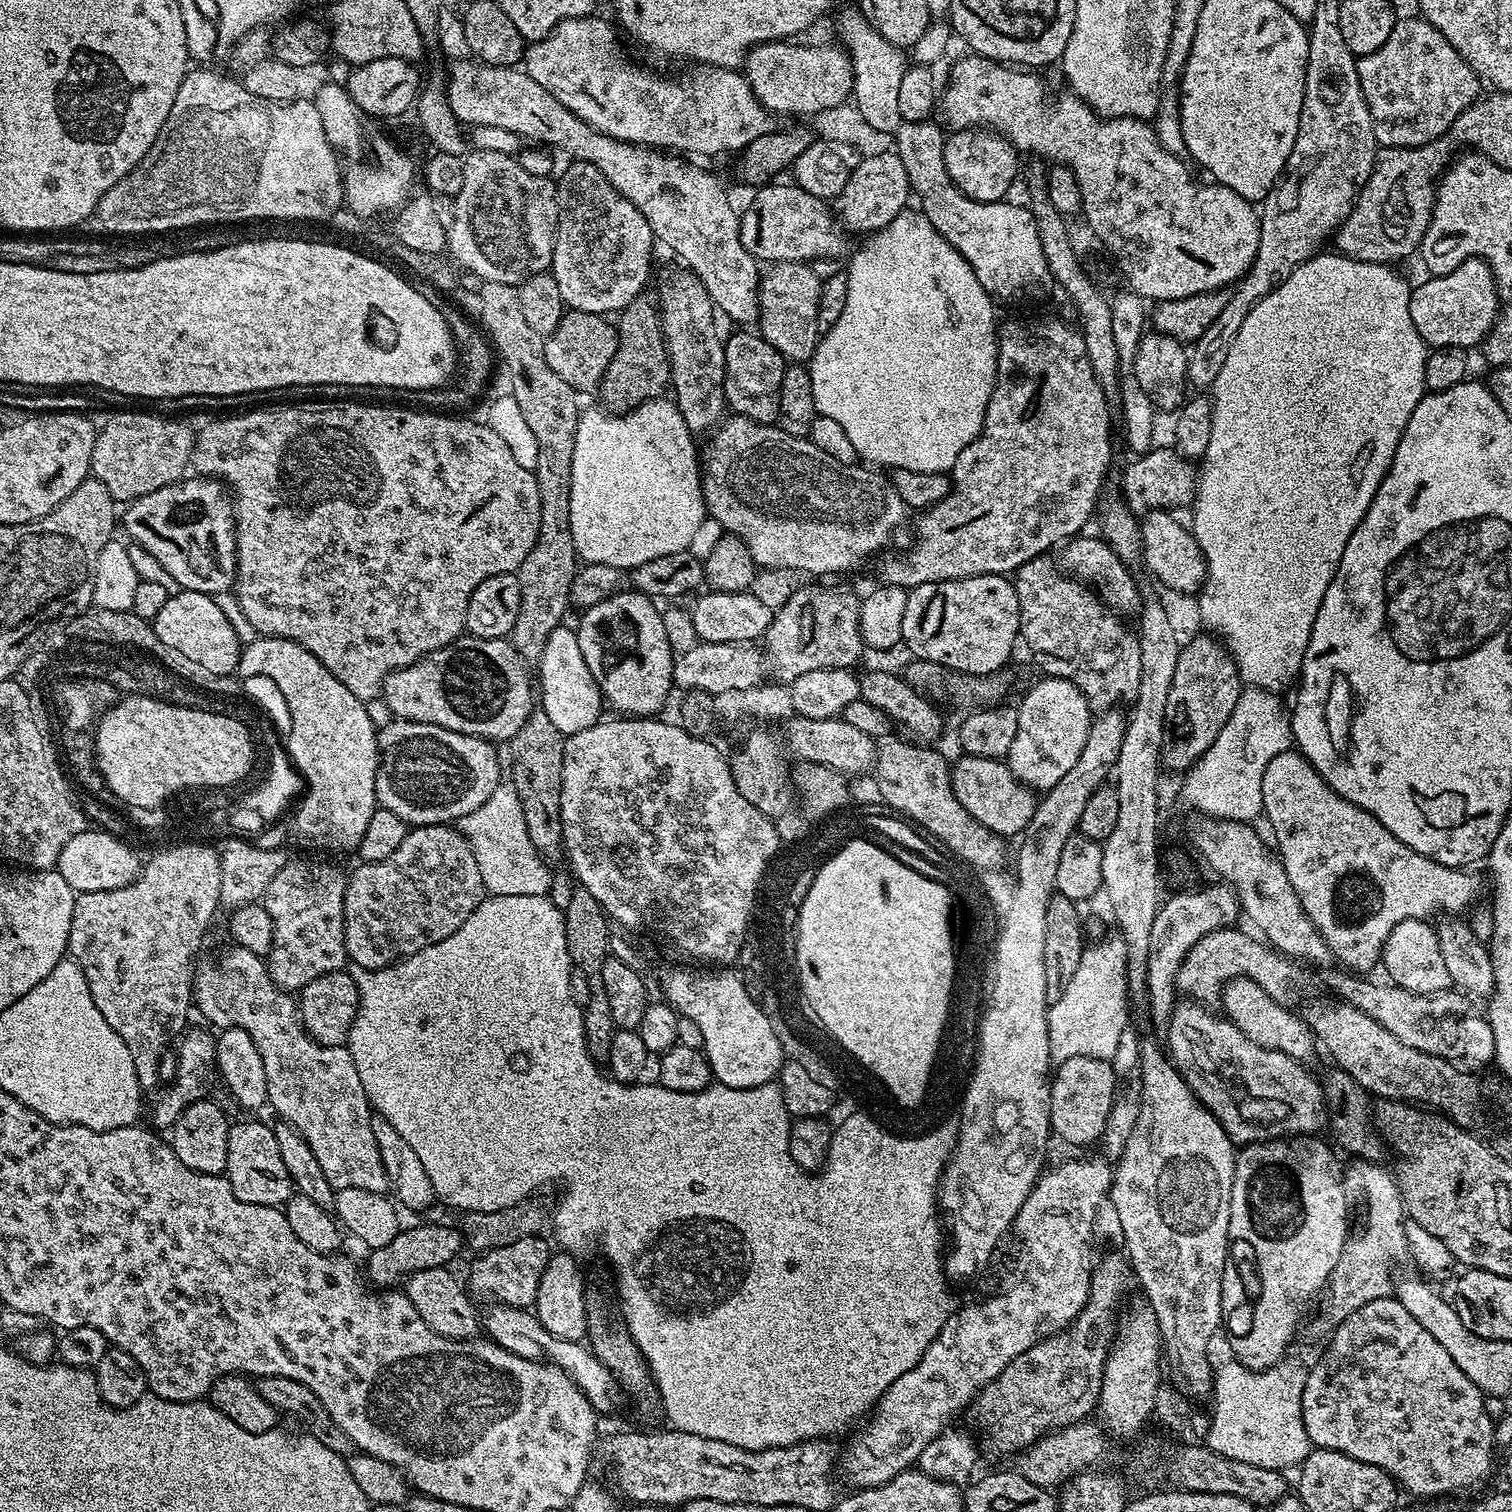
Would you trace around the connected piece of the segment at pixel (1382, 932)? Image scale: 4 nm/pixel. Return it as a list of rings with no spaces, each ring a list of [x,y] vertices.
[[[1298,750],[1280,753],[1274,758],[1274,762],[1270,762],[1270,766],[1266,766],[1266,774],[1262,774],[1262,802],[1264,803],[1263,815],[1268,816],[1268,824],[1272,827],[1273,834],[1276,835],[1277,845],[1275,844],[1275,847],[1278,849],[1280,861],[1284,864],[1286,878],[1290,878],[1290,886],[1294,886],[1294,894],[1298,894],[1298,902],[1302,902],[1302,910],[1306,910],[1306,914],[1310,918],[1310,922],[1314,922],[1318,934],[1322,934],[1333,957],[1337,961],[1341,960],[1339,963],[1353,973],[1368,974],[1375,964],[1377,967],[1381,963],[1386,938],[1390,938],[1390,930],[1394,930],[1394,926],[1398,926],[1398,922],[1432,918],[1436,908],[1438,911],[1444,912],[1440,914],[1464,914],[1464,911],[1467,913],[1481,899],[1478,877],[1467,876],[1467,871],[1458,868],[1447,868],[1446,865],[1434,862],[1430,858],[1410,850],[1410,846],[1398,842],[1398,838],[1394,838],[1394,834],[1390,834],[1390,830],[1386,830],[1386,826],[1382,826],[1382,822],[1378,822],[1378,818],[1374,818],[1358,806],[1346,802],[1346,798],[1342,798],[1336,793]]]

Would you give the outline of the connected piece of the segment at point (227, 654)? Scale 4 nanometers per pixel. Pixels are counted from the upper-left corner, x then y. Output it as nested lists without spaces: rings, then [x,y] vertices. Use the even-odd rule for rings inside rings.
[[[178,591],[169,595],[166,606],[162,606],[162,611],[151,621],[151,626],[162,643],[182,654],[189,665],[196,667],[197,664],[212,676],[232,676],[239,666],[242,639],[216,600],[219,599],[206,592]]]

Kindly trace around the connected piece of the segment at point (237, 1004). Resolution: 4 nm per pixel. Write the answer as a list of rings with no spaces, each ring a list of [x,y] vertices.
[[[232,946],[229,952],[221,954],[220,960],[214,961],[213,964],[204,964],[201,968],[199,965],[195,969],[192,995],[195,1011],[200,1011],[209,1020],[209,1025],[217,1024],[217,1029],[220,1030],[241,1028],[246,1030],[246,1034],[250,1034],[250,1038],[254,1038],[254,1046],[258,1046],[258,1054],[262,1058],[262,1070],[266,1070],[266,1090],[270,1108],[280,1115],[279,1119],[283,1123],[294,1126],[294,1130],[298,1130],[298,1134],[306,1138],[330,1186],[337,1190],[353,1188],[387,1193],[389,1187],[386,1166],[382,1166],[382,1154],[378,1154],[378,1142],[374,1142],[374,1109],[368,1102],[362,1078],[358,1078],[354,1058],[348,1053],[347,1047],[322,1046],[305,1032],[293,993],[276,985],[270,978],[267,963],[250,950]]]

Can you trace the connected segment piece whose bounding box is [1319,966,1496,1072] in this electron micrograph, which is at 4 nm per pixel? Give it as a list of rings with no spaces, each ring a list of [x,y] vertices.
[[[1336,966],[1323,967],[1319,972],[1321,982],[1338,995],[1335,997],[1374,1018],[1406,1046],[1444,1060],[1463,1062],[1474,1072],[1495,1059],[1492,1027],[1487,1017],[1483,1013],[1478,1014],[1473,1006],[1475,1003],[1459,991],[1448,989],[1433,995],[1415,995],[1391,982],[1366,982],[1365,977]]]

